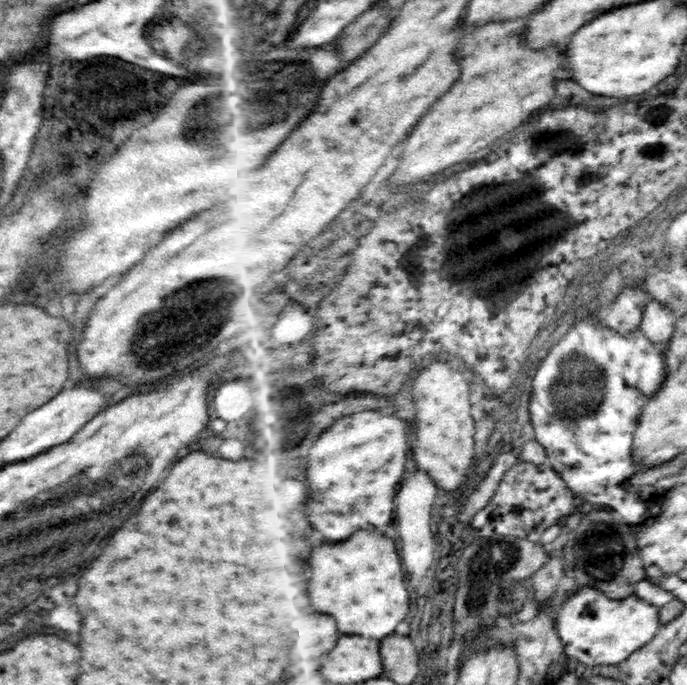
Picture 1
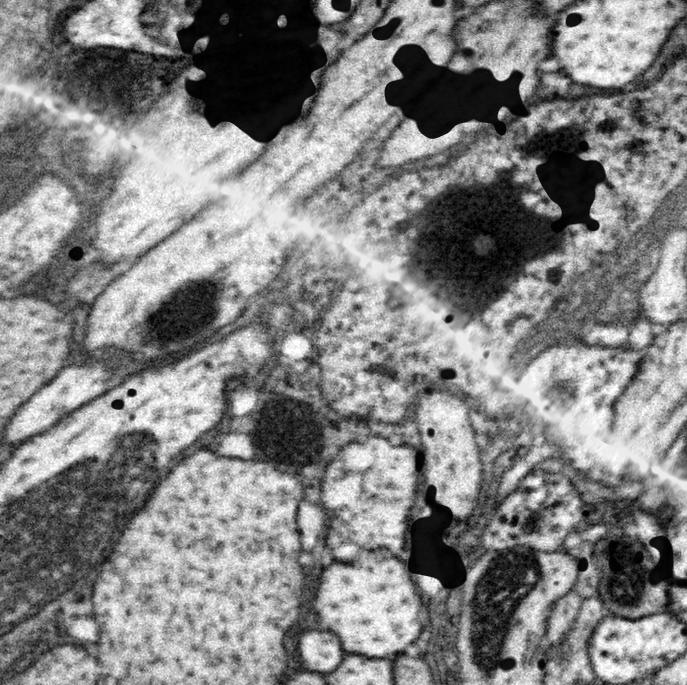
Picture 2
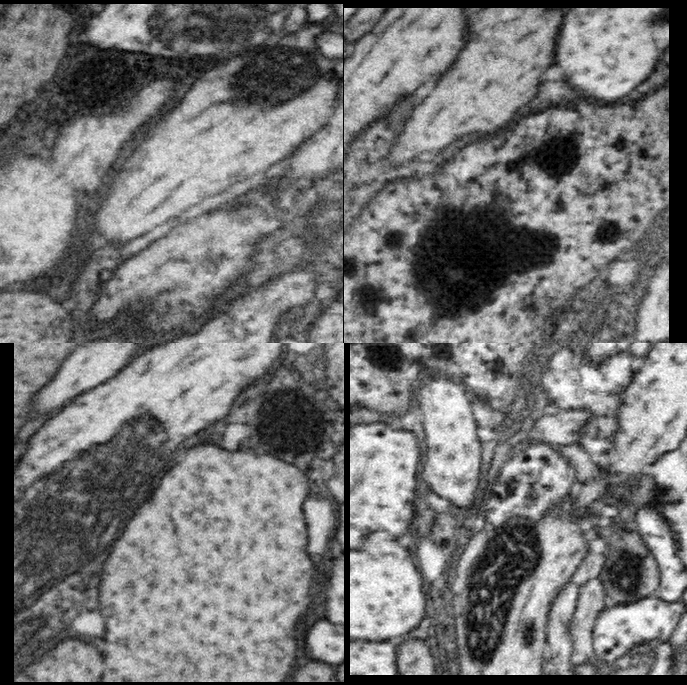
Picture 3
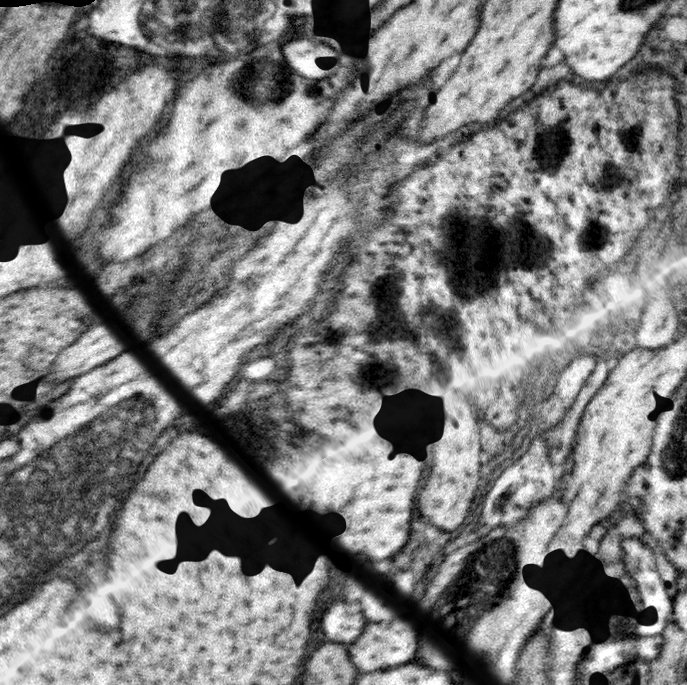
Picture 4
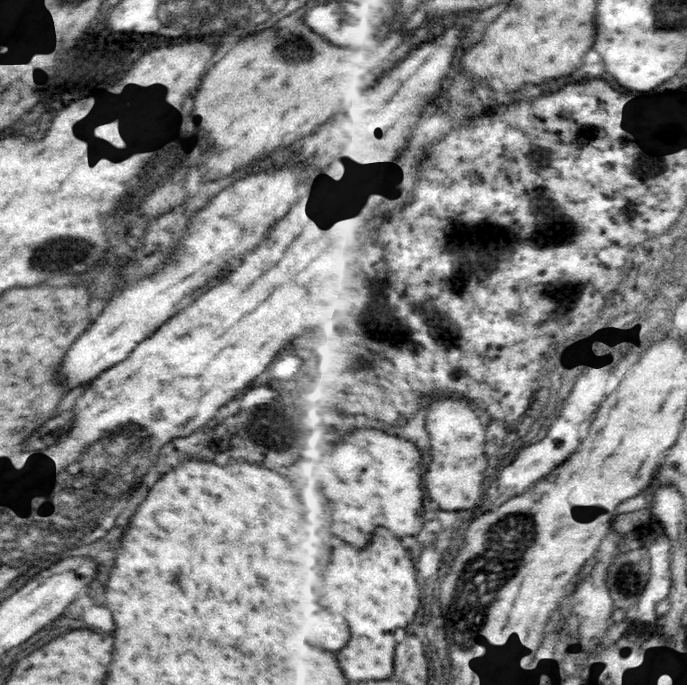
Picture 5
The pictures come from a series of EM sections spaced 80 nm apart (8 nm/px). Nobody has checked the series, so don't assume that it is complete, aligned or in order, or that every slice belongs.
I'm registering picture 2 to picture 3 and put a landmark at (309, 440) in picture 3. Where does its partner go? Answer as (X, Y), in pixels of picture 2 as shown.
(305, 450)

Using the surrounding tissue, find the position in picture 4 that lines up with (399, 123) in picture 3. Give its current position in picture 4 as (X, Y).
(403, 128)

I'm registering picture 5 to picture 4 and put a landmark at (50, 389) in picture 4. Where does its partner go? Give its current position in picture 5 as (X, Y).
(44, 414)

